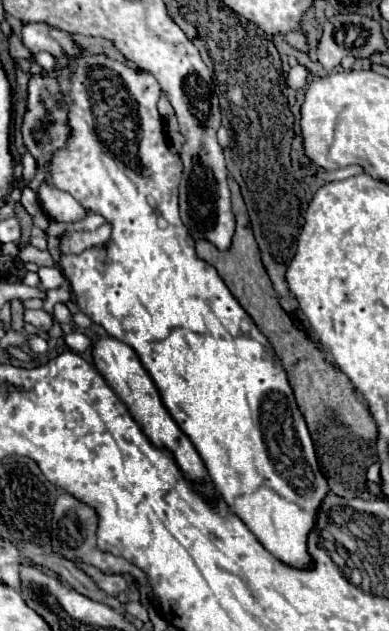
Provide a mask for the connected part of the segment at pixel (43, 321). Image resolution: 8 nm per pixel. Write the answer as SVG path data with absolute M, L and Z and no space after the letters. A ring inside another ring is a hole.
M25 310L23 320L27 324L33 324L39 332L47 332L51 328L51 316L45 310Z

